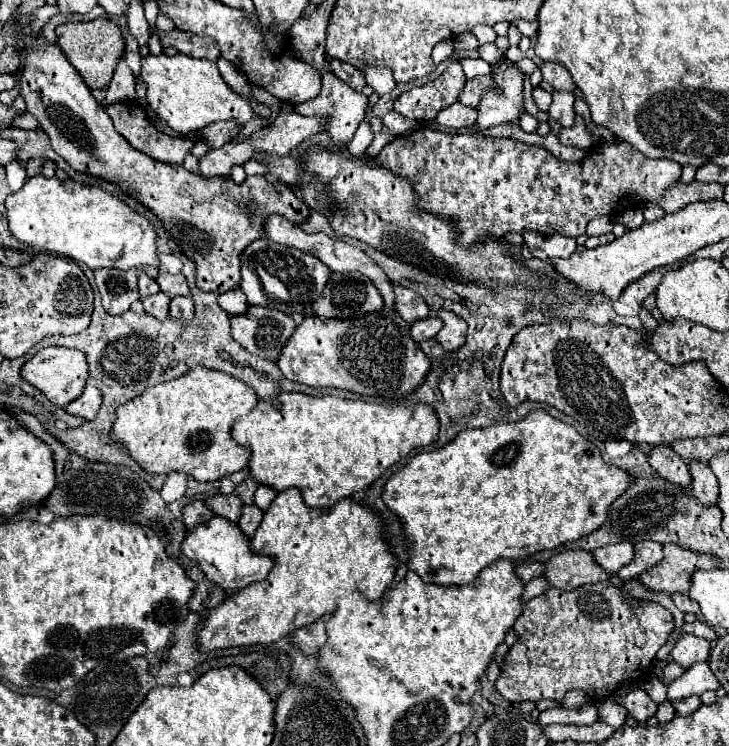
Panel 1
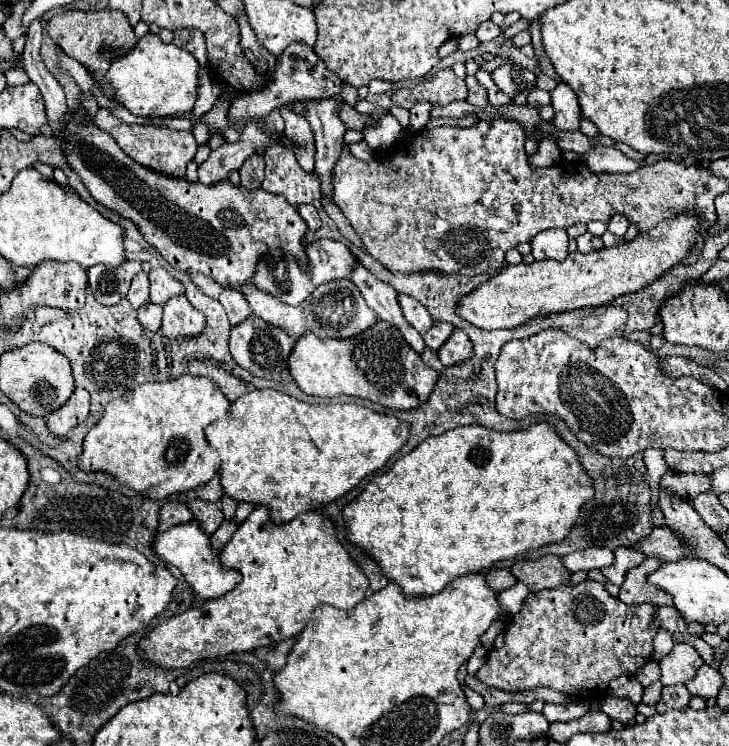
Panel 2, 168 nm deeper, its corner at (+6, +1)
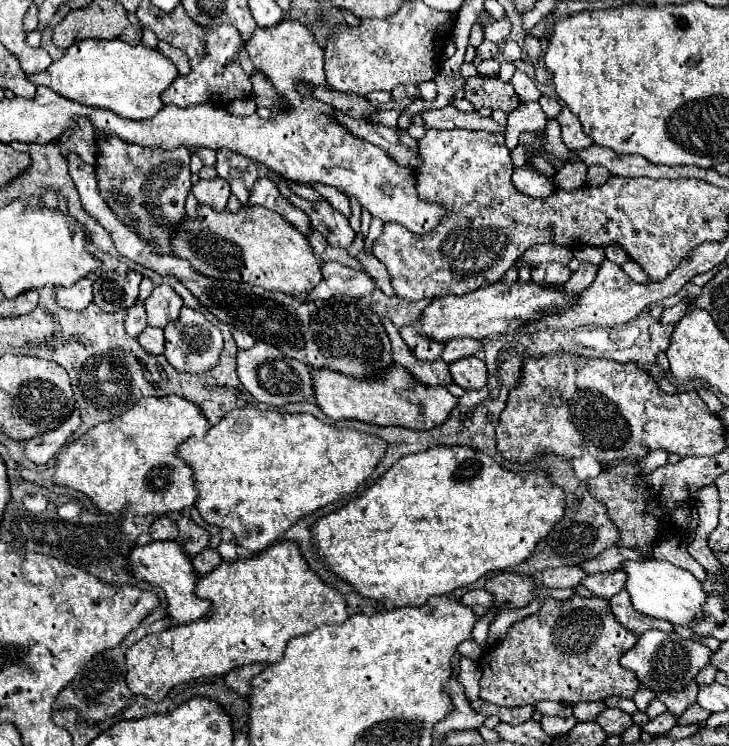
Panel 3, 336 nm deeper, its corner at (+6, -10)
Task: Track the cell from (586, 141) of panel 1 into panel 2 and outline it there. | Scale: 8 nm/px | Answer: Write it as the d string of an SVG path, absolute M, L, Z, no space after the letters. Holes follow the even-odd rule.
M547 135L541 139L537 153L529 157L529 163L533 167L547 167L547 165L557 165L559 159L561 159L561 149L557 147L557 141L553 141L553 135Z

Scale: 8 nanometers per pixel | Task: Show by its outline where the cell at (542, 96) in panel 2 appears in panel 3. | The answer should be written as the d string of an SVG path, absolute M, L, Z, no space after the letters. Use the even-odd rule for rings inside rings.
M525 102L521 104L521 108L513 110L513 114L507 116L505 146L509 150L515 150L521 132L541 132L545 128L547 128L547 116L543 114L539 102Z

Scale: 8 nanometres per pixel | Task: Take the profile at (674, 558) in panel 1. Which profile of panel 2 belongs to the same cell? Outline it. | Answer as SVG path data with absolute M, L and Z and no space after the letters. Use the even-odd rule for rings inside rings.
M647 557L641 565L631 569L625 577L625 583L621 585L619 599L627 605L639 605L639 603L651 603L651 605L673 605L673 597L659 589L657 585L649 585L647 577L657 571L663 565L657 557Z

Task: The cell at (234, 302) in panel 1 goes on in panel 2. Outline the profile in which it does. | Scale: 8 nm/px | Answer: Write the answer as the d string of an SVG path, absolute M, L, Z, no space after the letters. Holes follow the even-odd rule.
M223 289L219 295L219 303L225 307L231 325L239 325L241 321L245 321L245 317L251 315L251 307L245 295L237 289Z

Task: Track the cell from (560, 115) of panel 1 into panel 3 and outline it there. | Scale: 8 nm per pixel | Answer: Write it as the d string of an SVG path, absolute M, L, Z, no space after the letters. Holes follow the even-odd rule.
M565 106L561 110L561 114L557 116L557 122L561 124L561 140L563 140L563 144L567 148L571 148L571 150L585 150L585 148L595 144L593 138L583 132L581 122Z

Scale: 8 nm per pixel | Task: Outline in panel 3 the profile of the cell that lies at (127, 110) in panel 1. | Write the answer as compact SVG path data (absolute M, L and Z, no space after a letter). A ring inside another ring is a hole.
M113 136L99 148L95 164L99 194L125 226L153 246L155 254L171 254L171 238L185 220L185 198L191 188L189 158L191 152L187 148L137 148L135 144L121 144L113 140ZM159 164L163 164L163 168L157 168ZM117 192L129 198L129 206L117 206Z

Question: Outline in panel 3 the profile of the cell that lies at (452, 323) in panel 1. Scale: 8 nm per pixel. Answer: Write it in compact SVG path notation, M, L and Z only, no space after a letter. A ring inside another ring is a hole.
M475 356L449 364L449 372L453 372L453 382L463 390L479 390L487 386L485 360L479 360Z

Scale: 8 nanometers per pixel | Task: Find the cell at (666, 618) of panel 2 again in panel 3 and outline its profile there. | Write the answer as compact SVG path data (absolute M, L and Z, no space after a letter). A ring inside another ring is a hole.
M647 630L637 644L621 656L621 666L635 672L641 686L653 690L655 694L661 692L679 692L683 690L701 668L709 664L711 650L699 642L681 638L677 632L661 632L661 630Z

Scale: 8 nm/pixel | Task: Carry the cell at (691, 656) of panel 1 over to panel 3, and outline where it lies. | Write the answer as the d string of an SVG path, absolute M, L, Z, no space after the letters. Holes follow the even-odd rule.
M693 680L683 692L661 694L659 700L665 702L667 710L669 710L673 716L681 716L689 706L693 706L693 704L697 702L697 692L699 692L699 686L697 686L697 682Z

